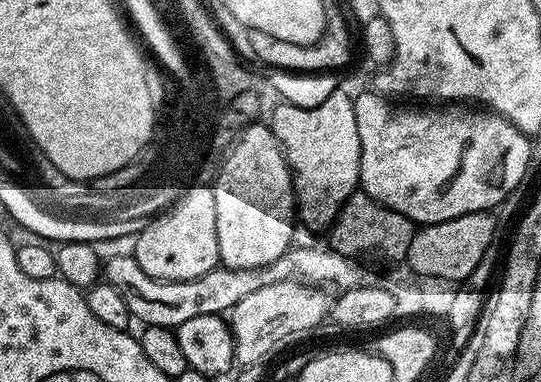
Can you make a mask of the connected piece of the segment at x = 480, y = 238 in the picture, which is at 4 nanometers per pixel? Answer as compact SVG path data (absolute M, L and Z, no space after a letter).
M479 211L450 221L421 226L408 250L407 266L419 275L463 281L482 260L487 245L494 239L494 219L491 214Z

